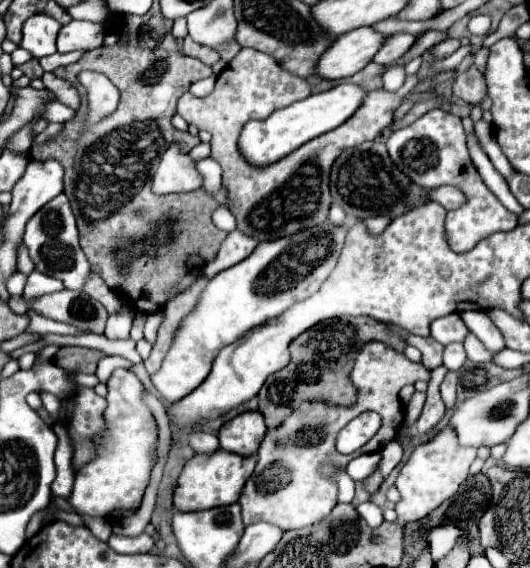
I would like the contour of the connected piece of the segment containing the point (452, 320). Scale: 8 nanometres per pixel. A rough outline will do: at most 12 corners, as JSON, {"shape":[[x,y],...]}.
{"shape":[[458,313],[430,323],[442,345],[464,341],[468,329]]}

